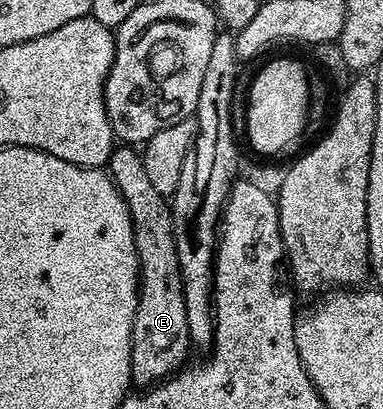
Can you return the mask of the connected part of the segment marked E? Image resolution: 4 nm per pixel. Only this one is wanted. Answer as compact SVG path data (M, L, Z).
M114 148L109 157L107 172L117 184L117 190L129 208L137 262L141 265L137 306L133 308L129 376L134 386L148 387L172 377L190 360L191 342L187 331L183 279L173 234L173 210L167 198L159 195L159 191L155 191L154 185L147 180L147 171L143 171L143 159L136 148Z

